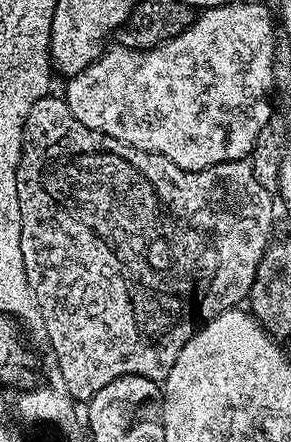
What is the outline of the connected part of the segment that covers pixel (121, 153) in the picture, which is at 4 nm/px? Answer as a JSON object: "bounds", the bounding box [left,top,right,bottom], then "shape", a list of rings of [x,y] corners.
{"bounds":[18,96,274,404],"shape":[[[49,96],[38,100],[38,104],[34,104],[34,108],[30,108],[30,116],[26,116],[24,147],[22,148],[22,156],[18,164],[18,206],[22,208],[22,264],[26,268],[26,280],[30,284],[33,296],[36,298],[36,307],[40,310],[42,327],[44,326],[45,332],[48,333],[48,342],[52,345],[53,352],[56,353],[56,366],[60,369],[57,370],[58,376],[64,381],[64,386],[67,388],[70,397],[77,403],[86,404],[95,394],[102,392],[102,388],[106,388],[106,384],[110,384],[126,374],[137,374],[143,378],[151,378],[153,380],[167,378],[170,368],[174,368],[174,360],[178,360],[178,352],[182,352],[184,345],[196,335],[197,330],[204,323],[212,318],[217,318],[222,312],[239,307],[247,299],[250,288],[254,284],[256,269],[264,255],[264,249],[268,247],[269,241],[273,237],[272,198],[274,202],[273,191],[262,188],[262,184],[258,184],[258,179],[254,177],[254,168],[251,161],[239,158],[233,162],[223,162],[205,170],[183,170],[178,168],[178,164],[170,164],[170,160],[166,160],[166,156],[142,152],[130,144],[122,144],[122,140],[114,140],[114,136],[106,136],[102,132],[94,132],[94,128],[86,128],[86,124],[82,124],[82,120],[78,120],[78,116],[74,116],[74,112],[70,112],[68,103],[63,97],[55,98],[55,96]]]}

